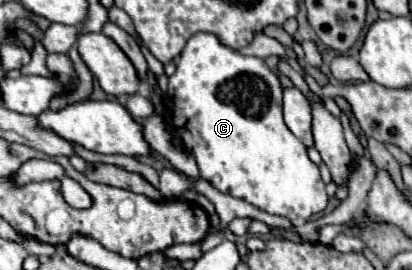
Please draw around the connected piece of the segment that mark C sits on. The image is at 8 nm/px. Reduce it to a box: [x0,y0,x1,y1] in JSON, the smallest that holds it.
[169,32,327,226]

